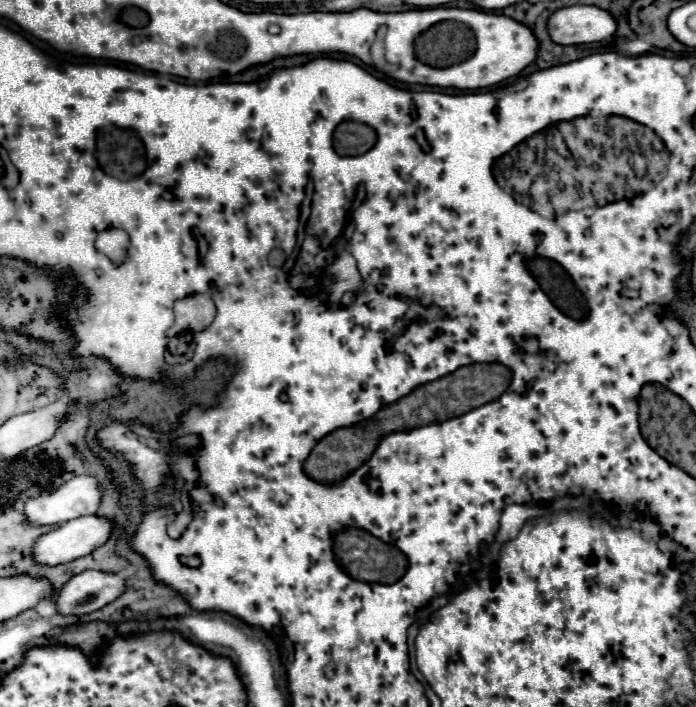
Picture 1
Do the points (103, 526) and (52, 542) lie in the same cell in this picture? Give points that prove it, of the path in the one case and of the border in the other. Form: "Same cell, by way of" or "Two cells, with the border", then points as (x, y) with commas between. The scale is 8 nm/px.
Same cell, by way of (77, 537)

